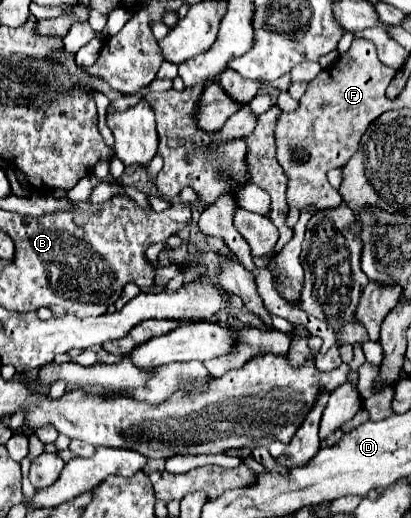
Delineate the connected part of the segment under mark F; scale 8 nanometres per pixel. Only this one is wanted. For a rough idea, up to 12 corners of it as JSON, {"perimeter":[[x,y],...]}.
{"perimeter":[[354,38],[276,126],[288,204],[342,204],[326,172],[390,108],[394,68]]}

